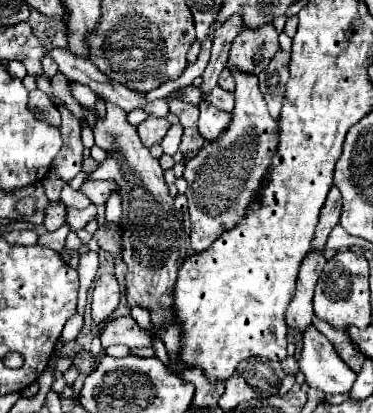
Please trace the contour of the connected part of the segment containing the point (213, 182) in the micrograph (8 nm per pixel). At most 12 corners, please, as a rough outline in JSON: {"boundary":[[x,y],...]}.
{"boundary":[[231,70],[219,144],[185,162],[191,248],[233,228],[267,176],[279,128],[257,76]]}

